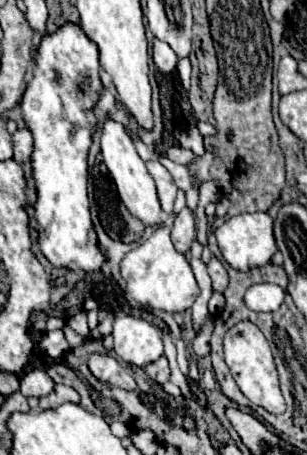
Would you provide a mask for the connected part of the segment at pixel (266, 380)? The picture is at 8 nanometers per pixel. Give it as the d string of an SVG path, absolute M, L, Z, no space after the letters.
M243 320L225 334L225 362L231 370L237 386L253 404L265 408L271 414L285 412L285 400L283 400L283 394L279 388L279 378L277 378L277 370L273 364L273 354L271 354L269 342L261 334L261 330L257 330L257 326L253 326L253 322Z

